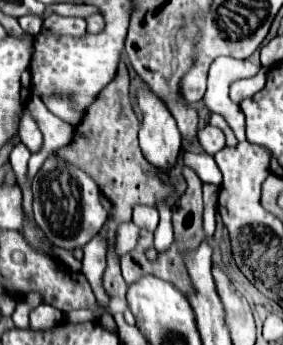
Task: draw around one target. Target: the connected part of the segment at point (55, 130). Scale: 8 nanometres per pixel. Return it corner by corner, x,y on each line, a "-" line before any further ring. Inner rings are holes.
33,95
33,97
29,99
27,107
31,109
31,113
33,113
33,117
37,119
39,129
41,129
41,133
43,133
43,145
41,145
41,149
35,151
35,153
31,155
31,159
29,159
29,169
33,167
33,173
37,173
37,169
43,165
43,161
45,161
51,153
55,153
61,145
65,145
65,143
71,139
75,127
69,125
69,123
65,123
63,119
55,117
55,115
43,105
43,101
41,101
37,95

